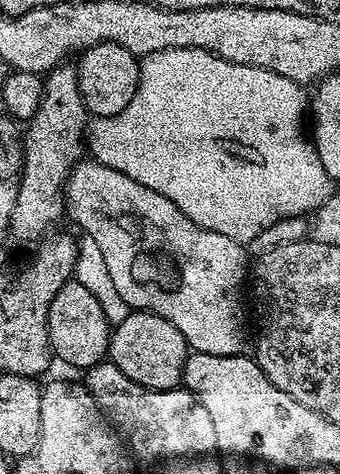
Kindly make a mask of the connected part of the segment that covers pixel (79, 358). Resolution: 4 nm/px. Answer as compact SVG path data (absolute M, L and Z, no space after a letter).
M69 281L57 289L53 305L49 305L49 341L56 360L68 363L71 367L86 369L104 362L108 358L111 346L113 324L105 317L97 297L85 289L85 285Z

